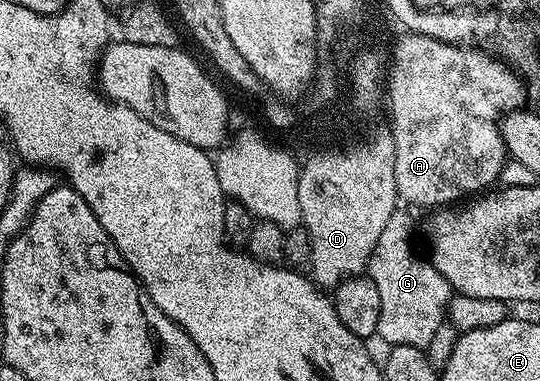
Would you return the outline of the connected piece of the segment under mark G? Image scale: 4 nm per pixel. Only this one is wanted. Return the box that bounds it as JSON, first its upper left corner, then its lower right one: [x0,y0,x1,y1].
[369,207,453,349]

